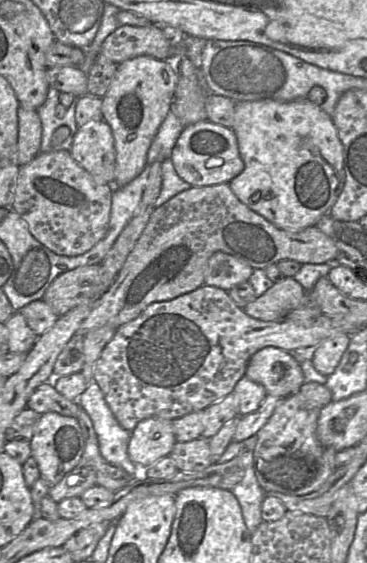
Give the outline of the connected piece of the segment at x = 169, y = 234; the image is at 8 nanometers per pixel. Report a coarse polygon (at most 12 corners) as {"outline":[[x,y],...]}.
{"outline":[[228,183],[153,210],[78,333],[205,285],[215,252],[254,269],[335,260],[277,227]]}

